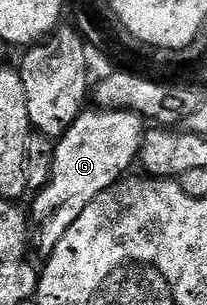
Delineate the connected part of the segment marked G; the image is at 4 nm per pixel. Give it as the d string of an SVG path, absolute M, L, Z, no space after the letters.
M86 109L55 143L53 176L42 191L36 192L31 210L31 243L41 257L48 255L63 241L67 229L75 225L79 213L107 189L130 174L138 162L141 142L145 139L146 120L135 111Z

